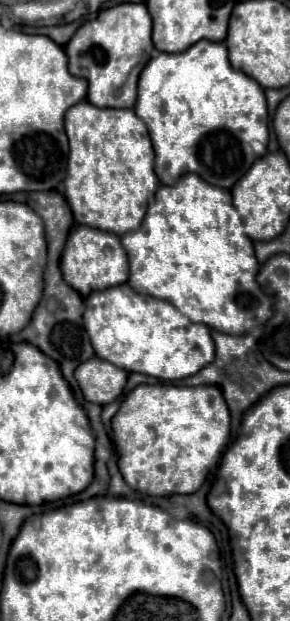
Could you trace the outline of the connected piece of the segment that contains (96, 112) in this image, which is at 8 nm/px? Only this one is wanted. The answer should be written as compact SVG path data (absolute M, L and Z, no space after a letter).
M88 100L74 104L64 116L70 140L64 194L78 224L122 236L140 228L148 200L158 190L154 150L146 124L130 108L96 108Z

